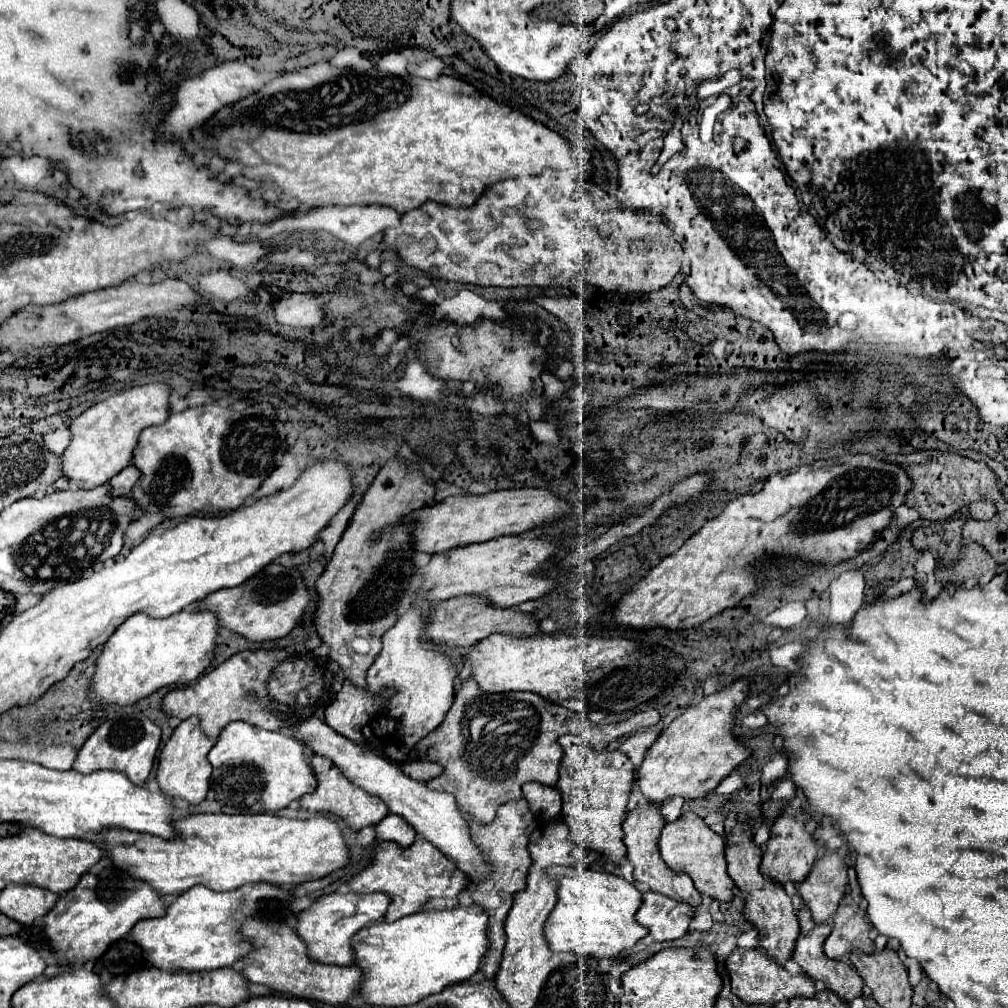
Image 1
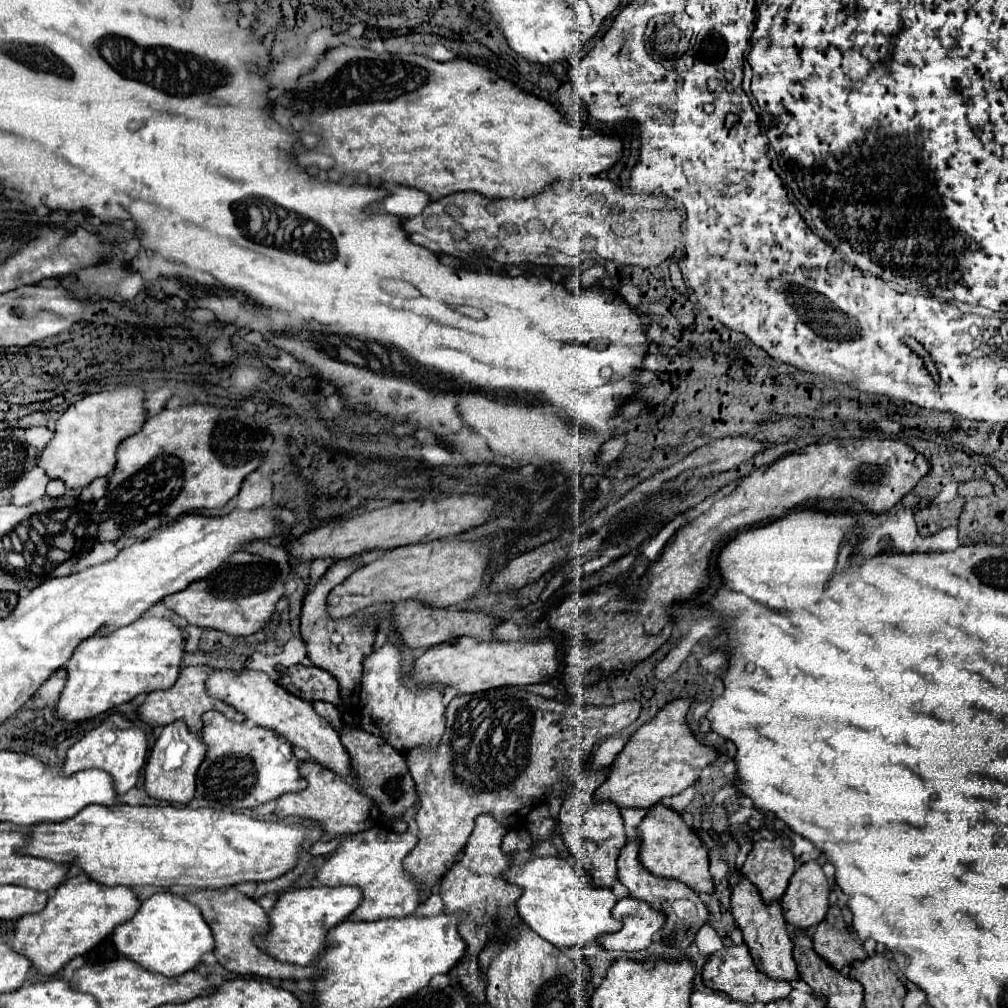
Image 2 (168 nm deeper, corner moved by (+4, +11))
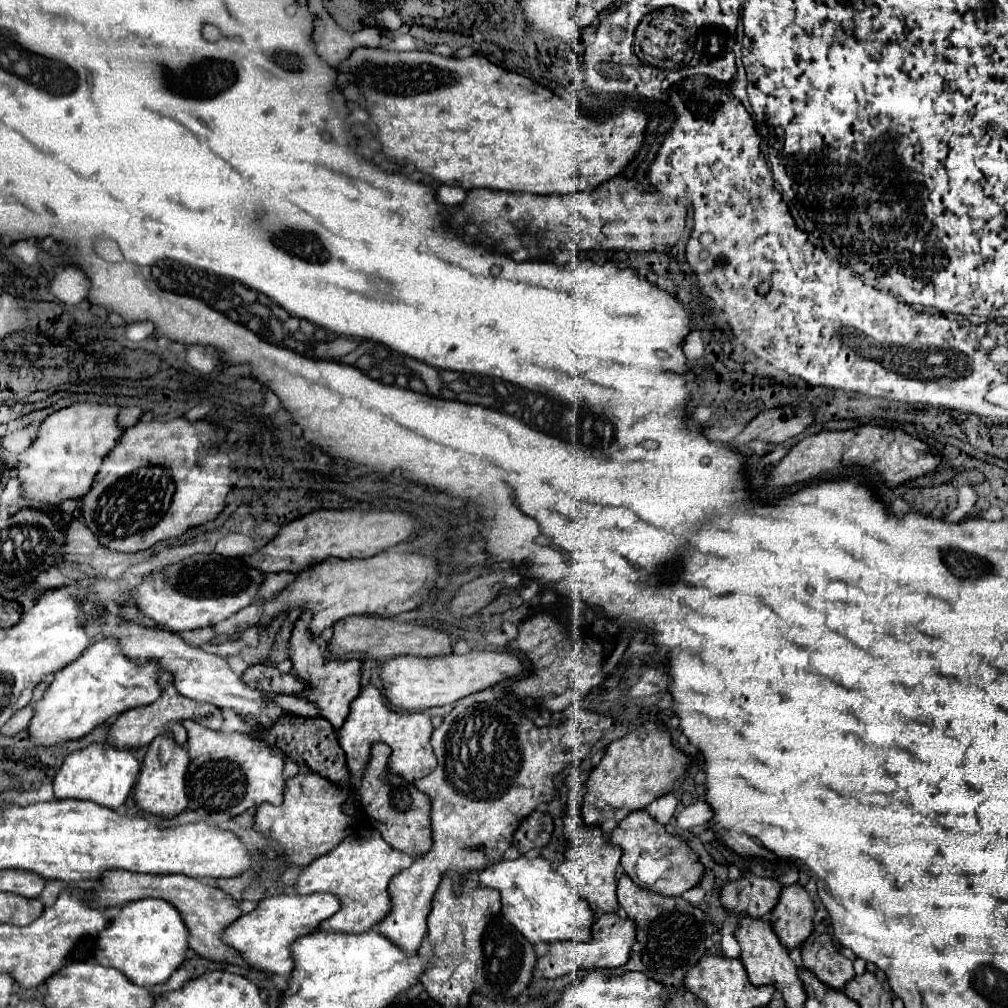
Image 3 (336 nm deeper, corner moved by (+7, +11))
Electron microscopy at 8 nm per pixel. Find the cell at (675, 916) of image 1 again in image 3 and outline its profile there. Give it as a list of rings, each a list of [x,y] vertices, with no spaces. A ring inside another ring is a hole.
[[[602,914],[594,926],[592,926],[592,940],[590,942],[552,942],[550,952],[542,958],[538,958],[536,968],[542,970],[546,978],[558,978],[564,974],[570,974],[580,968],[620,968],[630,960],[632,946],[636,942],[636,922],[632,922],[628,916],[614,914]]]

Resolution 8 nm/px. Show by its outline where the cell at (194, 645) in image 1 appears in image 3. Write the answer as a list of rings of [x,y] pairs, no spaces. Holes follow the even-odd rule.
[[[118,638],[96,640],[78,660],[54,674],[54,682],[34,706],[36,716],[30,722],[30,738],[34,744],[52,746],[62,740],[82,738],[108,718],[130,708],[152,704],[160,698],[158,686],[160,664],[156,660],[136,664],[120,650]]]

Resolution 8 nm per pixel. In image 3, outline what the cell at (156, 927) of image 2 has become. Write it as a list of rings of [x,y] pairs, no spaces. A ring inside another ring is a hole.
[[[144,898],[126,904],[110,926],[98,934],[96,940],[96,962],[112,966],[124,972],[134,984],[152,988],[164,984],[174,970],[186,960],[188,946],[188,928],[184,918],[174,906],[162,902],[160,898]]]

